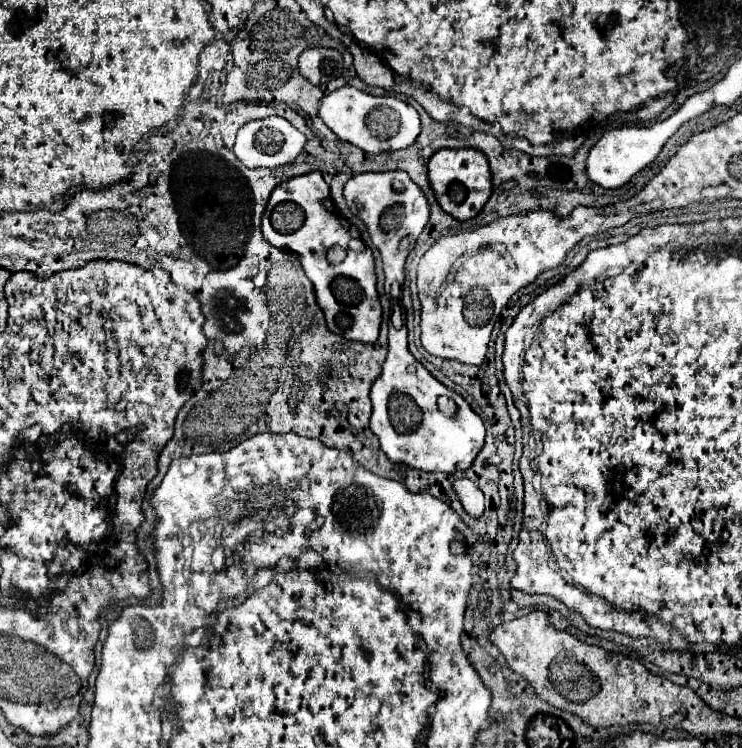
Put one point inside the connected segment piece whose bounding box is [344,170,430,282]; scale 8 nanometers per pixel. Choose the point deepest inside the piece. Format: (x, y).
(394, 209)

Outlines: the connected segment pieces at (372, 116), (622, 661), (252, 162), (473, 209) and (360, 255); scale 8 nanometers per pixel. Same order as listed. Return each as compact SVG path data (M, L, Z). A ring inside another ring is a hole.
M342 86L334 92L330 92L318 110L324 124L340 138L346 140L358 148L362 148L368 154L388 152L388 150L402 150L416 142L420 134L420 118L418 112L394 98L394 96L372 96L352 86Z
M534 610L526 616L520 616L516 620L500 624L490 636L490 640L504 654L508 666L514 672L518 672L522 678L526 678L544 702L548 702L550 706L560 708L564 712L580 716L588 726L592 726L596 730L624 728L630 724L652 724L652 726L660 728L662 720L684 712L686 700L690 698L690 692L692 692L688 686L678 686L678 684L670 682L668 678L648 672L638 660L632 660L632 658L626 658L620 654L608 656L606 650L588 646L588 644L580 642L578 638L570 636L568 632L556 630L552 624L548 624L546 618L548 618L546 612Z
M268 116L262 120L250 120L238 130L234 154L240 158L240 162L246 168L278 168L290 164L302 152L304 144L306 144L306 136L298 132L286 118Z
M474 148L438 150L428 162L428 178L430 178L430 184L434 188L440 208L452 214L456 220L474 218L484 208L484 204L488 202L492 194L492 172L490 172L488 160Z
M316 170L284 180L270 194L270 202L262 216L262 232L272 246L298 254L308 280L314 284L316 302L326 316L328 330L346 340L374 344L380 332L382 306L376 292L372 250L348 250L350 232L342 226L340 218L334 212L328 212L322 206L322 198L328 196L330 188L324 182L322 174ZM334 244L348 250L346 260L336 266L328 264L326 260L326 252Z

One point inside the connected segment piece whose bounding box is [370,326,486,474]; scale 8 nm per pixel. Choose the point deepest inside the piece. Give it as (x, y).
(417, 435)

